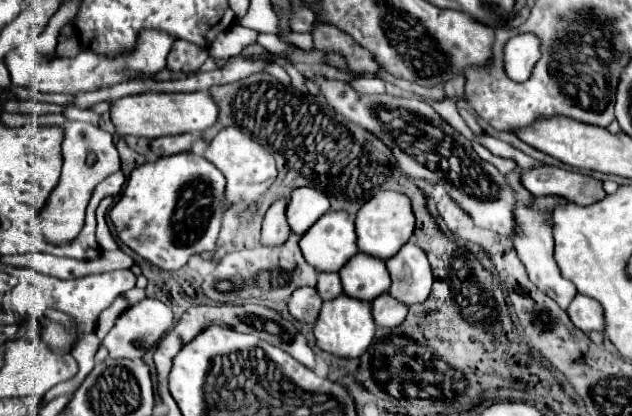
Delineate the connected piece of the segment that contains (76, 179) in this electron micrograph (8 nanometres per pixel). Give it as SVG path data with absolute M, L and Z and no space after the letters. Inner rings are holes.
M41 115L33 119L37 125L59 125L65 129L65 139L63 139L63 175L57 185L57 191L53 191L45 205L43 219L45 219L45 237L51 243L65 243L71 241L83 227L85 210L91 199L91 193L95 185L101 183L101 179L109 177L111 173L121 169L121 159L113 143L113 135L91 125L91 123L81 123L81 121L67 121L63 115ZM87 151L93 151L97 155L97 163L93 167L87 167L85 157Z

